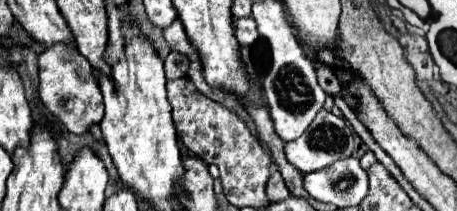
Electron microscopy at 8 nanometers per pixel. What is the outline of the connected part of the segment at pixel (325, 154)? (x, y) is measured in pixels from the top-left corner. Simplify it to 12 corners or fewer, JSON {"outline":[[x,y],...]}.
{"outline":[[321,110],[303,136],[285,144],[301,172],[353,152],[347,120]]}

